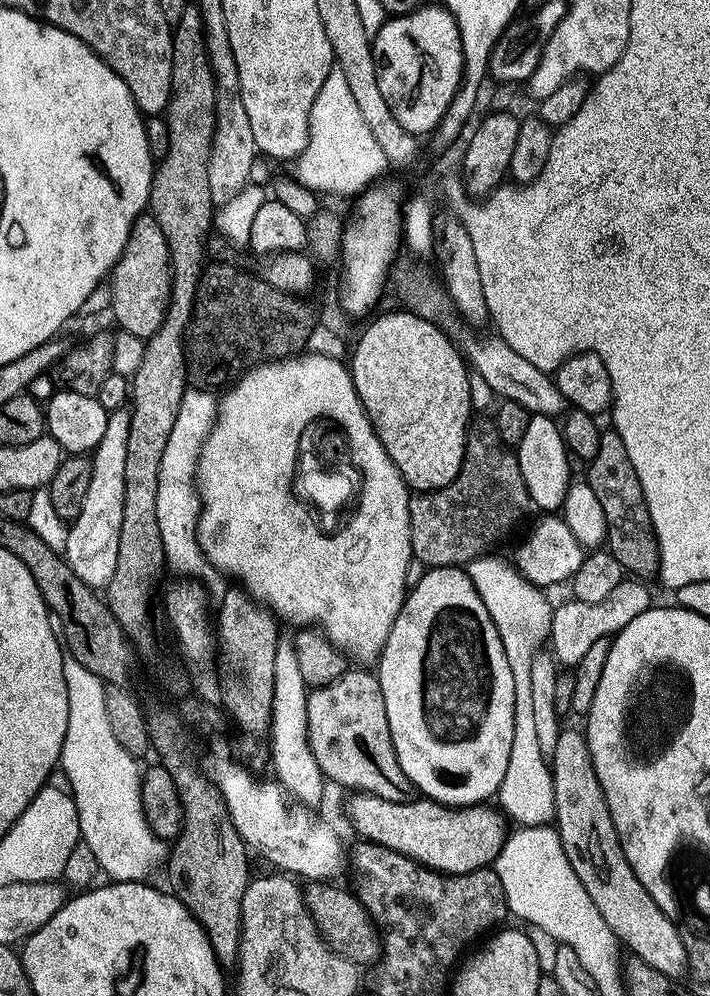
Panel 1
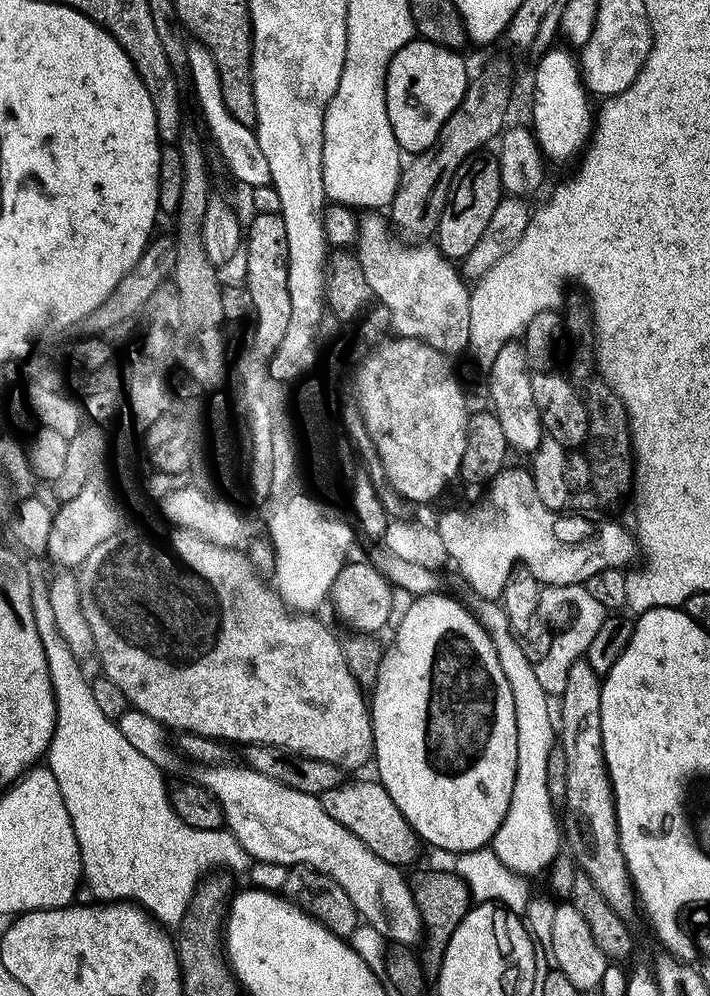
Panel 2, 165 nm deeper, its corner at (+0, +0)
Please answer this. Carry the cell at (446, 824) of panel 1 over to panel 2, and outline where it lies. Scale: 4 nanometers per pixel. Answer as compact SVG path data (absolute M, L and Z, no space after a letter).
M375 779L356 780L353 784L344 782L337 788L326 790L318 799L322 810L326 810L326 814L334 818L334 822L350 830L350 834L354 834L367 848L374 850L378 858L397 866L415 862L416 855L422 849L422 841L406 822L398 806L394 806L394 800L387 790Z

